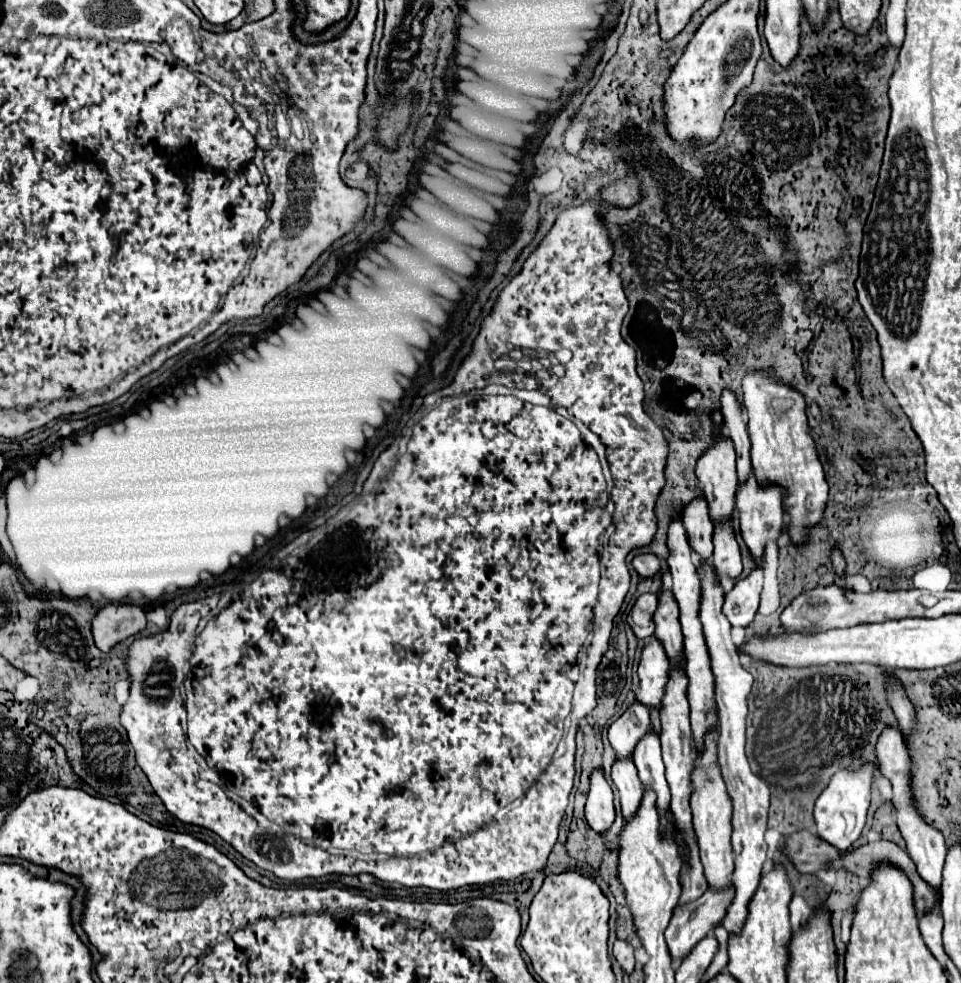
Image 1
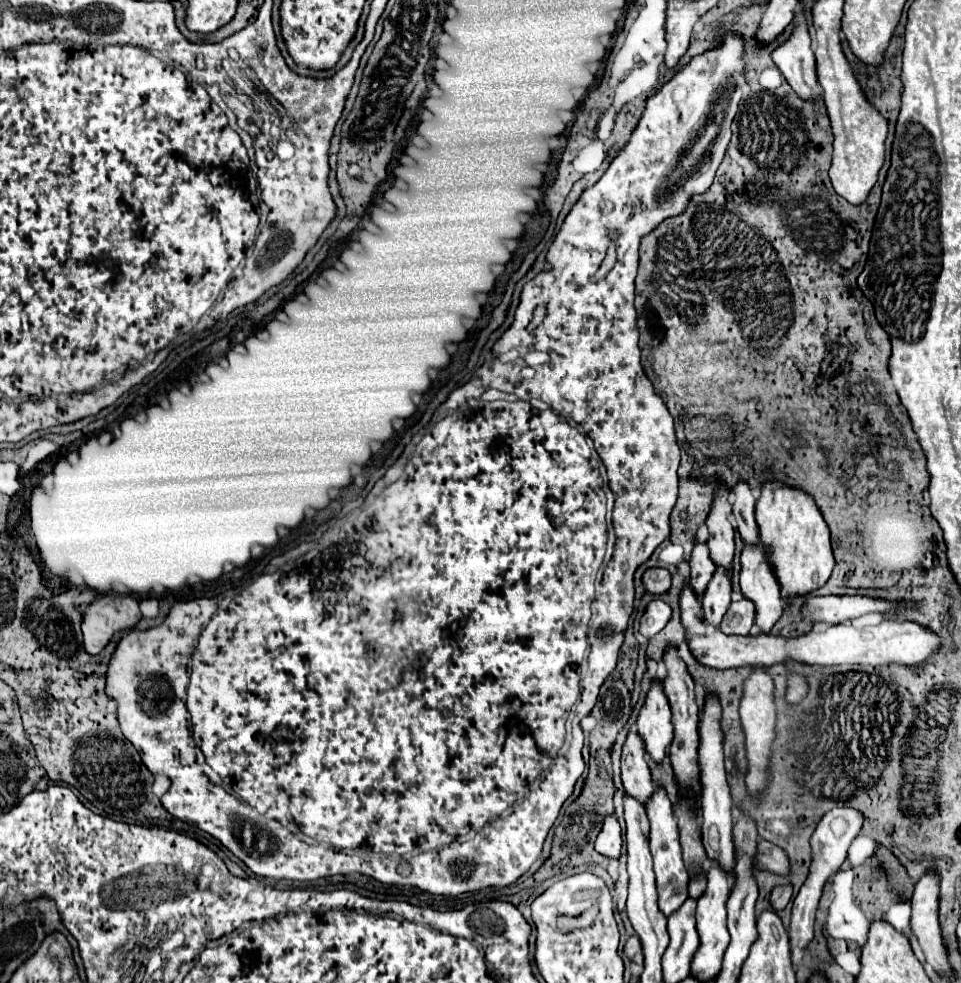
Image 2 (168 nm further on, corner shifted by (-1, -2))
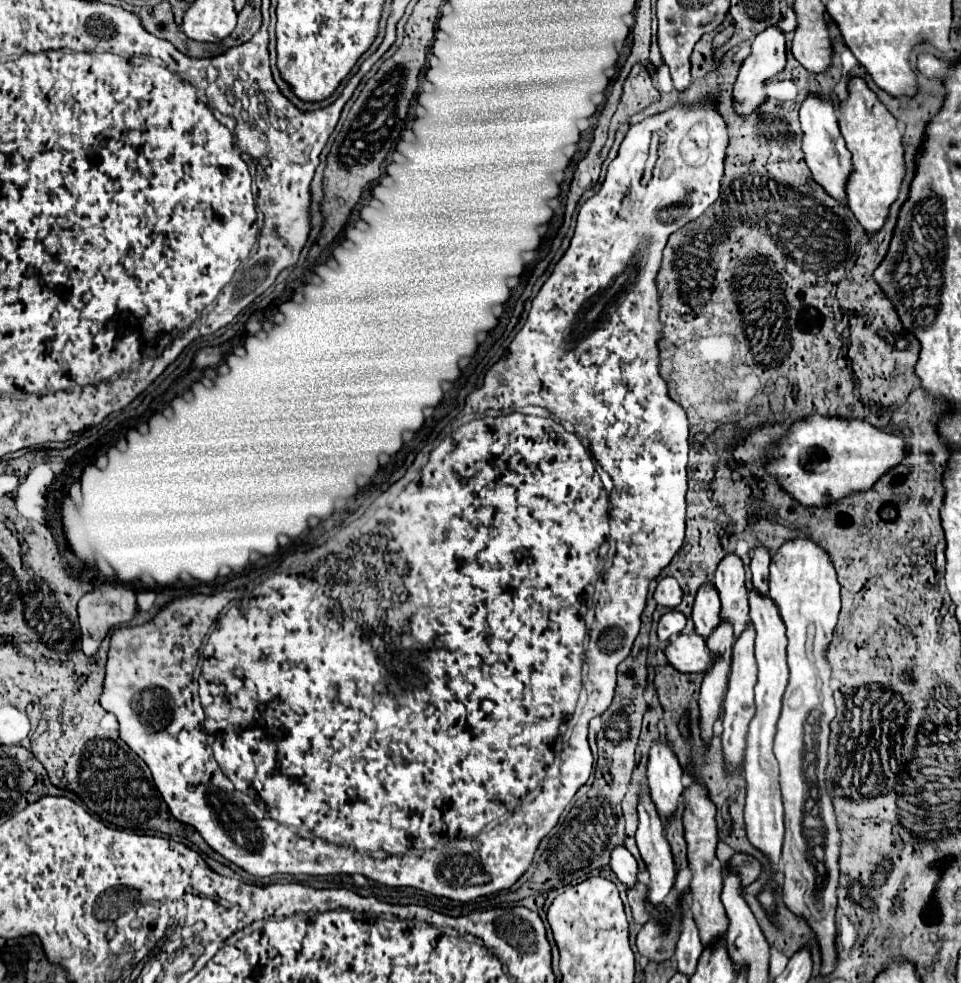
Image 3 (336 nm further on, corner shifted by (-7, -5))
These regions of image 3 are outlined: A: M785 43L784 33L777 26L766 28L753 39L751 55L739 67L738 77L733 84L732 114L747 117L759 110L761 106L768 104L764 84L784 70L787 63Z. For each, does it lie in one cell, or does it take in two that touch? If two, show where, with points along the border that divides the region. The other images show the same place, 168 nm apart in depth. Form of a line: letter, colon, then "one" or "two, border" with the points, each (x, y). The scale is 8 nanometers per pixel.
A: one

